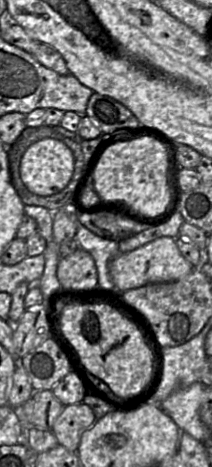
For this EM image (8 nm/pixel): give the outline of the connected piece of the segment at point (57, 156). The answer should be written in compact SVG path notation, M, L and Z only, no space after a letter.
M43 138L25 151L20 177L34 194L48 196L67 187L75 170L73 151L61 140Z

